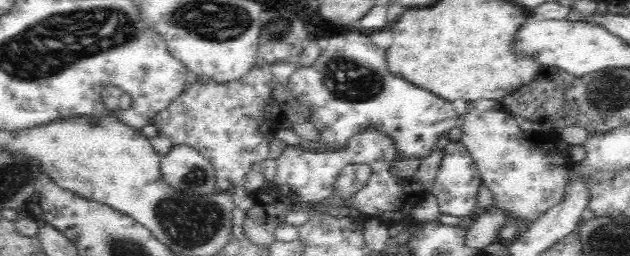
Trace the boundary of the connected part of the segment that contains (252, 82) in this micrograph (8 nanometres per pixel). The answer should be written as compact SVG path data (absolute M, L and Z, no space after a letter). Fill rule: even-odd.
M256 57L256 65L242 79L230 83L214 83L204 80L186 87L184 91L153 119L160 136L171 139L174 146L190 146L212 164L217 192L227 192L233 185L242 185L249 171L258 170L268 157L268 142L265 135L270 133L270 113L275 103L272 98L272 64Z

